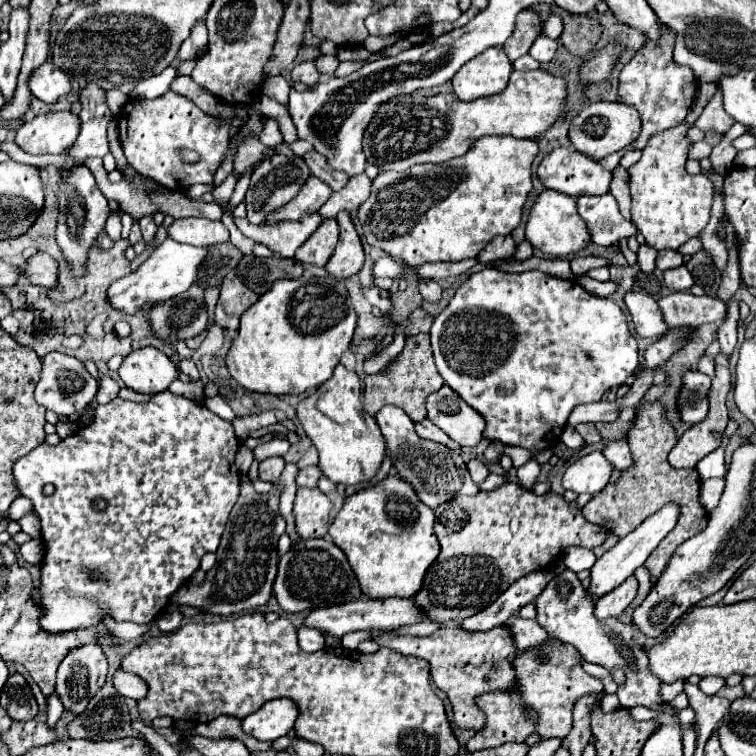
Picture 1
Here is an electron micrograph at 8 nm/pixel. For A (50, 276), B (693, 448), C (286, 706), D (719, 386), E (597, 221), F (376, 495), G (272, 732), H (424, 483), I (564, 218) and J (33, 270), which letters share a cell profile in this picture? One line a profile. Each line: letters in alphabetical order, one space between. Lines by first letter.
A J
B D
C G
E
F
H
I

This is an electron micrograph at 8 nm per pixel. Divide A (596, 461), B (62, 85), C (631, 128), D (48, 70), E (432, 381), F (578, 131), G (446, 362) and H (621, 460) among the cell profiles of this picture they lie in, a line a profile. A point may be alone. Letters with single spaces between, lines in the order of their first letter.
A
B D
C F
E
G
H

